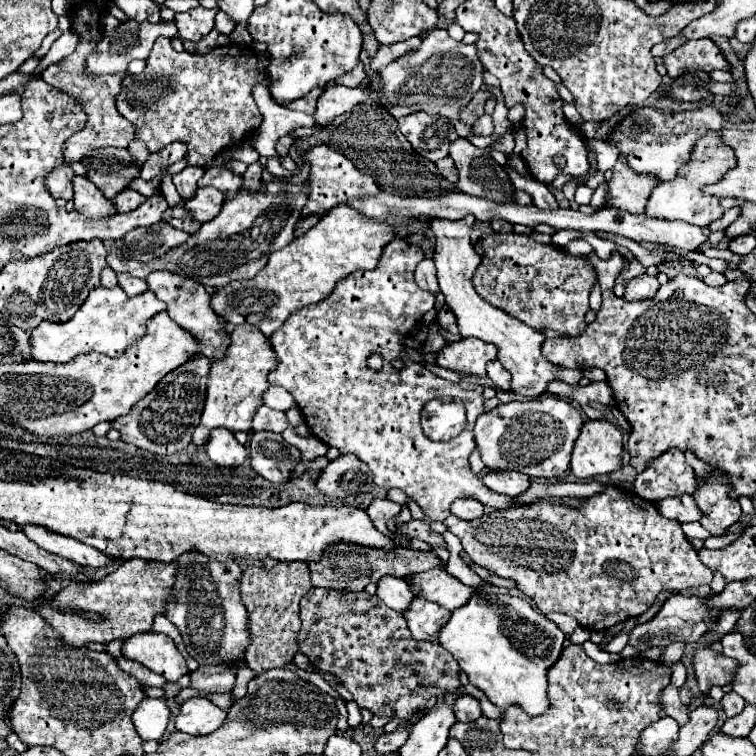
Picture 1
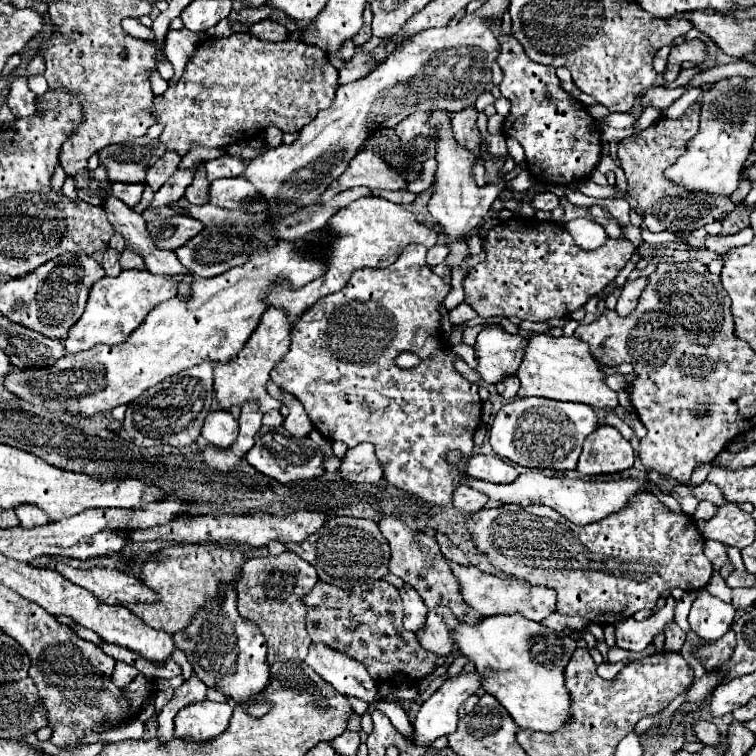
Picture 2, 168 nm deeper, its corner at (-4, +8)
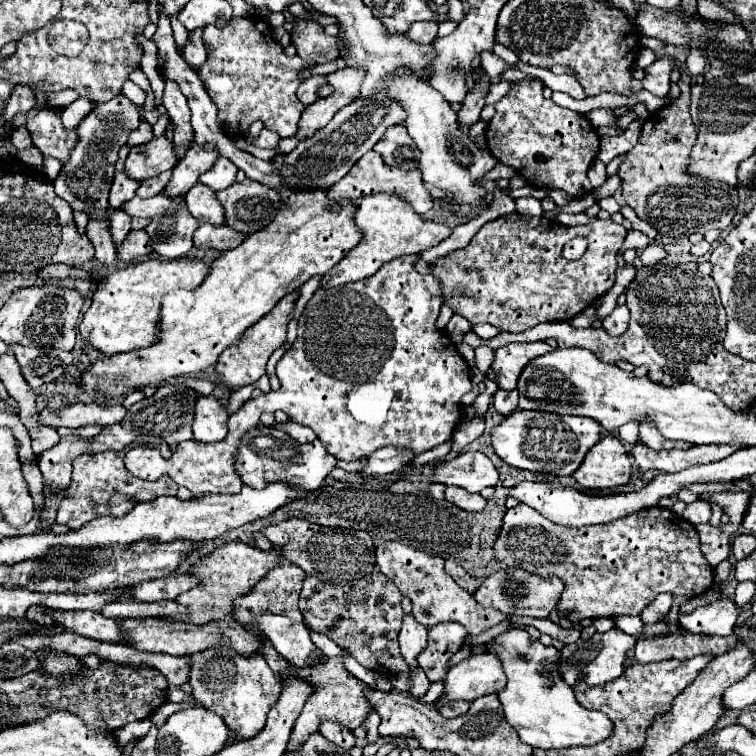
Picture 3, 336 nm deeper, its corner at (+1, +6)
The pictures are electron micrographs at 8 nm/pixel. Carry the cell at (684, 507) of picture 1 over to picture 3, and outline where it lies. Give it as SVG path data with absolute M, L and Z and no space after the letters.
M696 500L696 502L692 502L692 504L686 506L686 510L684 510L682 516L684 516L684 520L688 520L694 526L702 524L702 522L708 522L710 516L712 516L710 504L704 502L704 500Z

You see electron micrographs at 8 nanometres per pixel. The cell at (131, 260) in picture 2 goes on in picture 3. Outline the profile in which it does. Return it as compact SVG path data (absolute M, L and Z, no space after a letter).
M130 230L130 234L126 236L126 240L118 246L118 258L126 264L152 254L154 248L150 244L150 236L146 234L146 230Z

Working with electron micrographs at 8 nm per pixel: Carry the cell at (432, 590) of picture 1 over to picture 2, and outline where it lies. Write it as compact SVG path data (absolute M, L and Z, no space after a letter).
M447 560L453 576L459 580L463 600L481 612L483 616L495 616L495 614L511 614L511 612L521 612L529 620L545 620L553 610L555 610L555 590L547 586L531 586L523 580L501 580L493 574L485 574L477 570L475 566L461 566L453 560Z

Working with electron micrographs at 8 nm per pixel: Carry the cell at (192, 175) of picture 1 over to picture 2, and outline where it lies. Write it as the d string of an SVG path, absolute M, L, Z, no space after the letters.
M201 166L195 176L193 176L193 184L185 190L185 200L189 200L191 204L205 204L207 202L207 192L209 192L209 180L205 178L205 168Z

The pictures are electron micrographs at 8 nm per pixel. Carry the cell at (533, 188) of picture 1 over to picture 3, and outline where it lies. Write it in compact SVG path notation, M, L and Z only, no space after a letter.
M518 198L514 202L516 202L518 214L530 214L530 216L542 216L544 214L540 200L536 200L536 198Z

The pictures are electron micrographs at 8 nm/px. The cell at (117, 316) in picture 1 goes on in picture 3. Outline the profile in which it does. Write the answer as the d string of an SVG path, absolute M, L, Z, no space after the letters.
M178 258L178 260L146 260L128 264L104 278L102 286L94 292L92 306L86 310L80 334L86 342L104 354L120 354L138 348L148 348L158 342L158 324L162 296L170 290L186 288L194 290L208 276L210 266L200 258Z

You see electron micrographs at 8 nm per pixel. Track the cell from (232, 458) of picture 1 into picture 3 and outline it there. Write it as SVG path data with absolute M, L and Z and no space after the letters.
M200 396L196 400L192 432L194 432L194 440L206 444L226 438L228 412L214 396Z

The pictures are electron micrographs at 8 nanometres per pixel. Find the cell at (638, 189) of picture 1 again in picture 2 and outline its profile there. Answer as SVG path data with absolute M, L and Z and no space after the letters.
M695 102L679 120L657 120L647 130L643 130L637 138L627 138L619 142L619 166L627 176L627 192L641 206L645 218L649 220L649 230L669 230L669 232L691 232L695 228L703 228L709 222L723 220L735 204L729 198L719 200L719 196L703 196L703 192L687 192L677 184L671 184L663 172L669 168L683 152L685 144L695 136L699 126L701 106Z

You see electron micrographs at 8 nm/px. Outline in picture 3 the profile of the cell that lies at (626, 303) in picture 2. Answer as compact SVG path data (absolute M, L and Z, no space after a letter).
M616 306L614 312L602 320L602 328L610 334L610 336L620 336L626 332L628 328L628 318L630 312L626 310L626 306Z

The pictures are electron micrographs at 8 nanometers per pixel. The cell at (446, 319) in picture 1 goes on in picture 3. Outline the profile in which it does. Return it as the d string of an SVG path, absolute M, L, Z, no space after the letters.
M454 314L454 316L450 318L448 326L446 326L446 332L450 334L450 338L452 338L456 344L460 344L462 338L464 338L464 334L470 332L470 330L472 330L472 324L470 324L466 318L458 316L458 314Z

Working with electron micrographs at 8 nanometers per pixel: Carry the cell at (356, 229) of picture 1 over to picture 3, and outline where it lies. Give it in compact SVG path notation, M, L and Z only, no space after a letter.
M372 194L362 198L362 204L356 210L356 224L364 232L364 238L354 250L350 250L350 254L346 254L346 258L342 258L342 262L338 262L338 266L334 266L334 270L324 274L324 288L336 288L368 278L376 274L382 264L406 254L422 254L424 250L438 246L452 232L444 222L424 220L404 198L396 194Z

